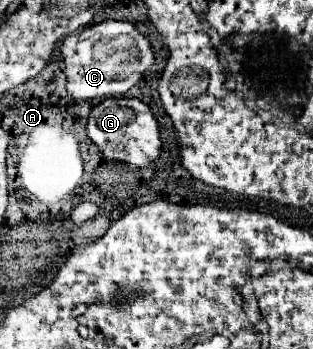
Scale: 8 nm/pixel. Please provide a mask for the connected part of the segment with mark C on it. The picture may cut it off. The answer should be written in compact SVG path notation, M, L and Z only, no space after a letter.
M106 20L86 26L82 32L68 36L62 42L60 52L68 78L66 90L72 98L80 100L122 96L142 78L144 70L154 64L150 42L136 30L134 24L120 20Z

